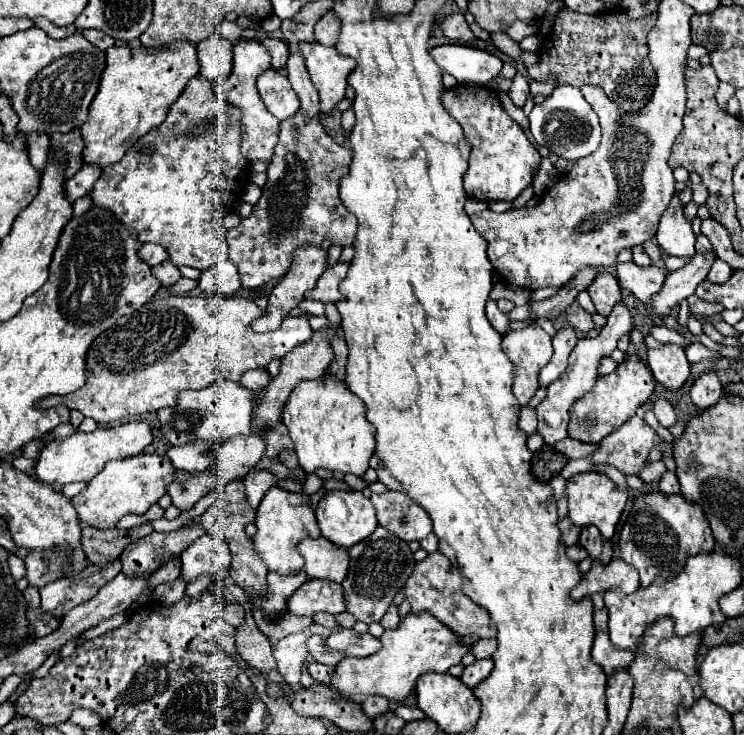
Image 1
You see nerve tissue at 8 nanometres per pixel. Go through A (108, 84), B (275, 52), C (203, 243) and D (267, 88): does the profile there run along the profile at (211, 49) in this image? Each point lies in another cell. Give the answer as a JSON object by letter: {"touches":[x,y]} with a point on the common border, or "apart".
{"A":{"touches":[197,59]},"B":"apart","C":{"touches":[204,77]},"D":"apart"}

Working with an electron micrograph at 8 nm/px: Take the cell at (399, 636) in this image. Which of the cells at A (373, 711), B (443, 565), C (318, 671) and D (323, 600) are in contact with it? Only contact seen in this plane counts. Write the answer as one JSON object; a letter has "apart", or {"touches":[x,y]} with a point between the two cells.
{"A":{"touches":[376,695]},"B":{"touches":[437,620]},"C":{"touches":[331,675]},"D":"apart"}

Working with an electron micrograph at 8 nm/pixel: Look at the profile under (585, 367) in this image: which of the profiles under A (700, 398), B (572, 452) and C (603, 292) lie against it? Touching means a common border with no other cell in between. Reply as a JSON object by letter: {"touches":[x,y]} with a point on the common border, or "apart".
{"A":"apart","B":{"touches":[559,440]},"C":{"touches":[614,306]}}

